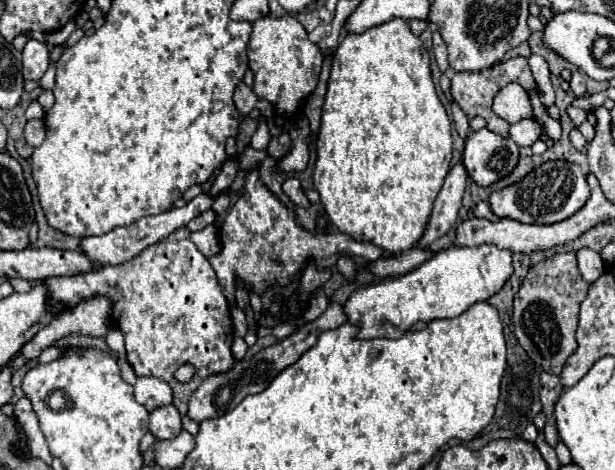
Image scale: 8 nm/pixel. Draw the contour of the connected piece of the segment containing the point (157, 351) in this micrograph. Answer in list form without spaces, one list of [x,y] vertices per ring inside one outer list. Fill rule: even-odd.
[[[186,226],[178,228],[158,244],[142,250],[126,264],[100,266],[84,274],[52,276],[40,280],[50,292],[50,308],[62,302],[72,308],[92,296],[106,296],[112,304],[110,326],[124,334],[128,360],[136,376],[156,376],[166,380],[174,390],[174,404],[184,416],[192,392],[206,376],[228,372],[234,364],[232,356],[232,320],[228,302],[220,290],[218,278],[206,256],[190,242]],[[182,364],[192,364],[196,374],[190,382],[178,382],[174,372]]]

